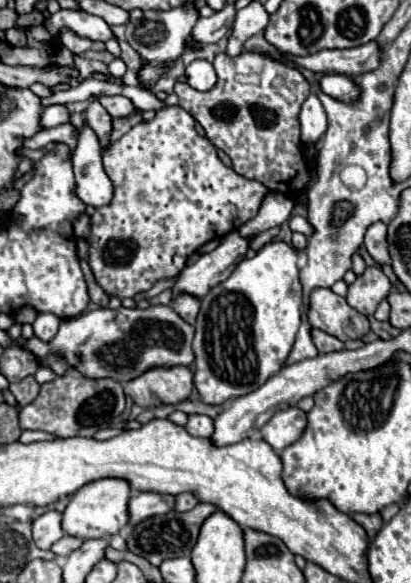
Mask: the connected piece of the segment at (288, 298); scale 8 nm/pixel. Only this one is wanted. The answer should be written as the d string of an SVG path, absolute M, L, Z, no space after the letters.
M281 240L265 244L253 258L241 260L241 264L237 264L233 274L225 282L211 288L211 292L201 300L193 340L195 386L203 402L223 404L231 396L249 394L283 368L301 324L301 300L303 288L299 282L297 252L293 246Z

